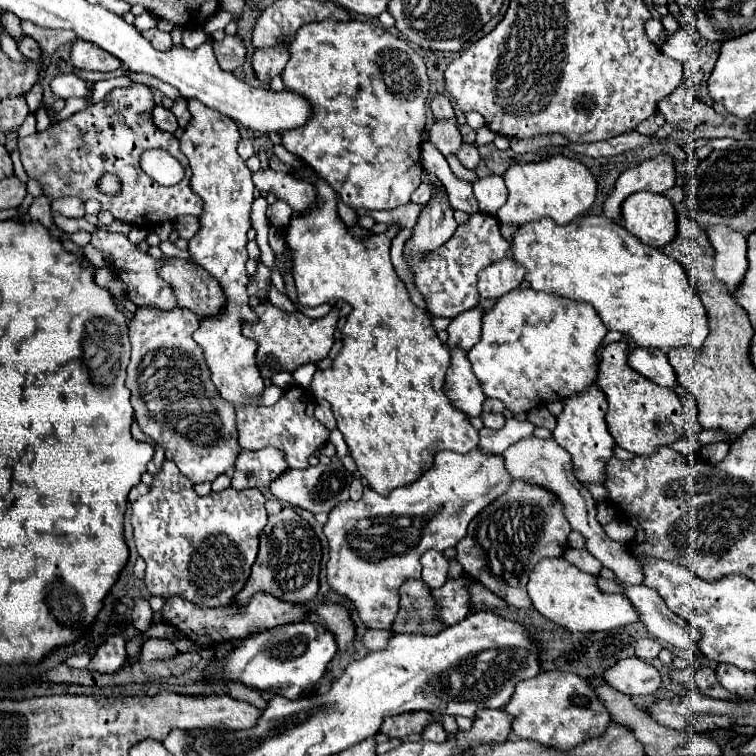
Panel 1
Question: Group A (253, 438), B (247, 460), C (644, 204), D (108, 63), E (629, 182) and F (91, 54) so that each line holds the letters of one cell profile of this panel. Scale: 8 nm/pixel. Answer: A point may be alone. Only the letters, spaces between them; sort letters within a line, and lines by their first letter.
A
B
C
D F
E

